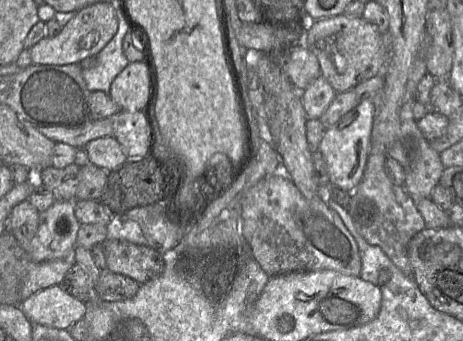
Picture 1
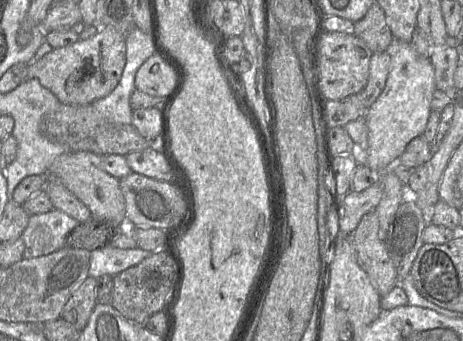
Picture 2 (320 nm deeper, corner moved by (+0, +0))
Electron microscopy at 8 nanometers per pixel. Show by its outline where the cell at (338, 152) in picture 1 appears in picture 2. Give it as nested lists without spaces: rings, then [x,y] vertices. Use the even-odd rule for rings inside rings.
[[[395,41],[390,53],[391,64],[385,88],[364,113],[368,128],[365,165],[376,172],[393,167],[408,143],[423,134],[436,90],[435,71],[429,57],[420,56],[410,43],[398,41]]]

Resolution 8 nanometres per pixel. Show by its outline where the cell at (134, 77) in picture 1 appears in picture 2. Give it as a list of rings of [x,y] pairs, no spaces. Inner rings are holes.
[[[161,50],[154,51],[138,69],[135,90],[156,98],[166,98],[179,82],[179,72],[174,62]]]

